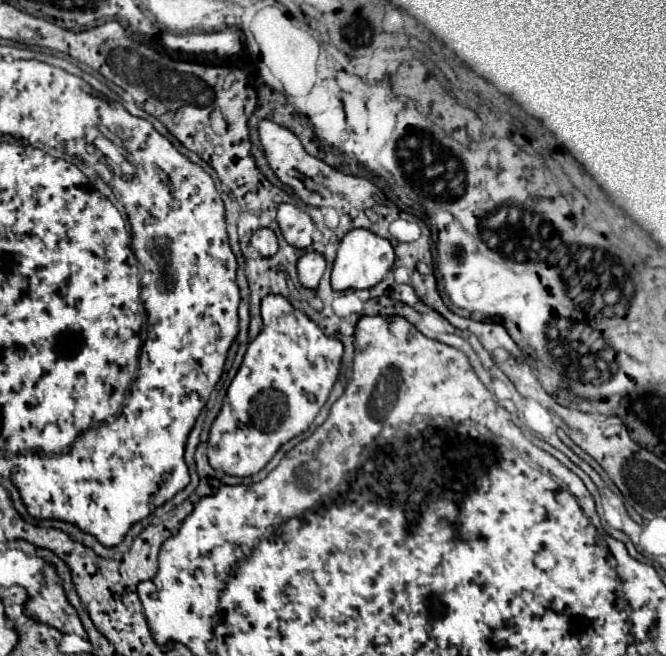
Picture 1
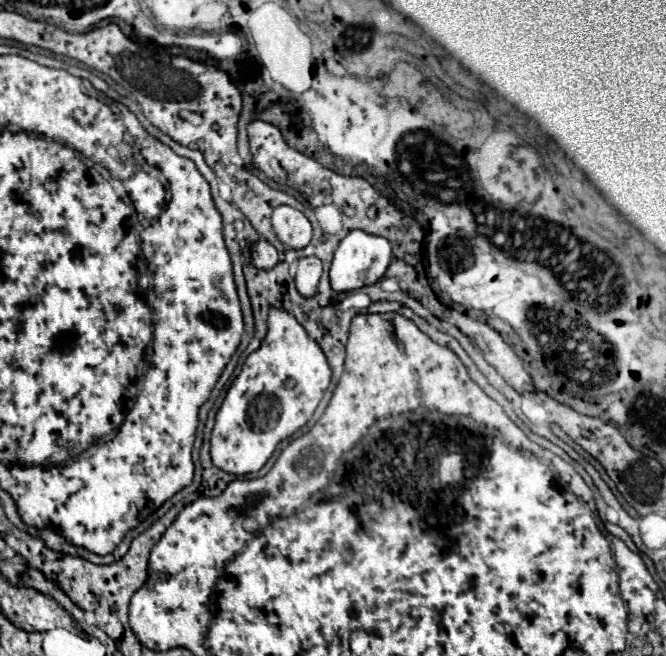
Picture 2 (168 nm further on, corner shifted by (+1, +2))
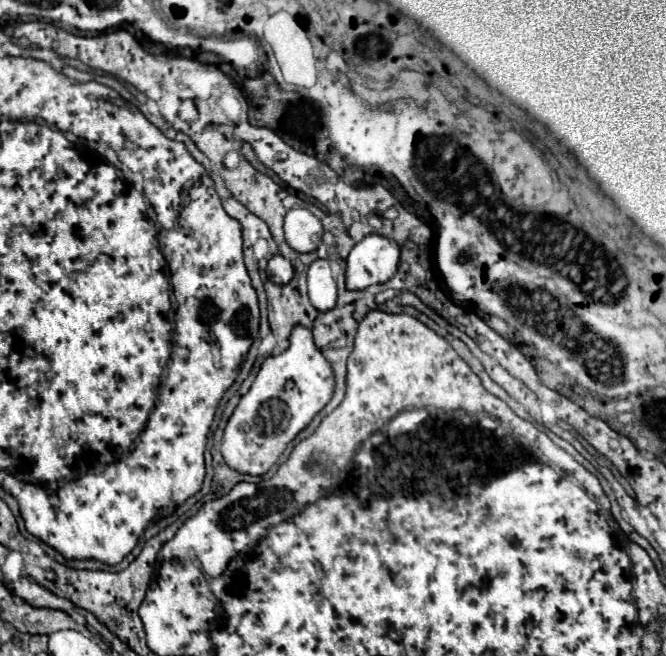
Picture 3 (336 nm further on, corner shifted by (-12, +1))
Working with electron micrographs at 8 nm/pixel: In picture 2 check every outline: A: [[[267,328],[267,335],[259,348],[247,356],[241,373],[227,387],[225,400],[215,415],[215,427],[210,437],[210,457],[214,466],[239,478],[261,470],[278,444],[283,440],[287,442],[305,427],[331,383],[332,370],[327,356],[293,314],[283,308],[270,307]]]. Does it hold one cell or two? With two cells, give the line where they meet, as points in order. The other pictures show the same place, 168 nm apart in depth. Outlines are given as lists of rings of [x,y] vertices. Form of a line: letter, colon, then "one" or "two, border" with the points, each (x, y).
A: one

